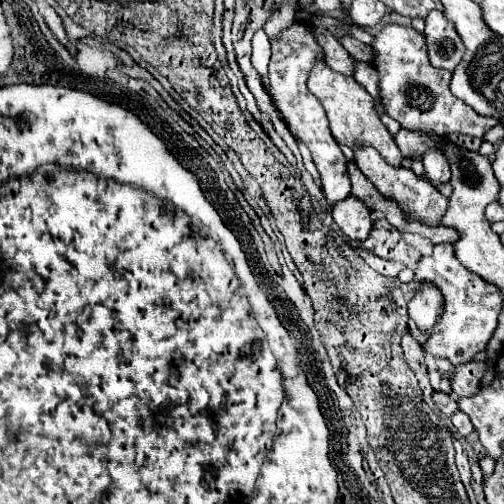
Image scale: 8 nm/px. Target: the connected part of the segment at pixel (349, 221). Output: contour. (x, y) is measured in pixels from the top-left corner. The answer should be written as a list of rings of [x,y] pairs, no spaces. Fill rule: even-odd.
[[[349,196],[333,206],[333,220],[347,240],[359,242],[363,242],[369,236],[373,226],[369,220],[369,210],[355,196]]]

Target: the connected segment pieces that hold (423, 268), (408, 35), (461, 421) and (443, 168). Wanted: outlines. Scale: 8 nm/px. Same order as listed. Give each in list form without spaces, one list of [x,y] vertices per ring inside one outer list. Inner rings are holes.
[[[437,244],[429,258],[421,258],[415,268],[415,280],[433,282],[444,298],[443,314],[435,326],[435,332],[423,344],[423,350],[433,358],[449,360],[453,366],[469,362],[477,352],[485,350],[497,328],[497,318],[503,308],[503,292],[481,280],[481,276],[469,272],[455,258],[451,244]]]
[[[387,24],[373,38],[373,68],[379,74],[379,96],[385,112],[395,118],[403,128],[427,128],[439,136],[453,132],[483,138],[483,134],[497,124],[493,118],[479,116],[465,102],[455,98],[449,90],[451,70],[433,68],[429,64],[429,52],[425,48],[425,34],[413,26]]]
[[[455,412],[455,414],[451,416],[451,422],[453,422],[453,426],[457,428],[457,432],[459,432],[461,436],[469,436],[469,434],[473,432],[473,424],[471,424],[469,416],[463,414],[463,412]]]
[[[441,150],[427,152],[423,156],[423,166],[425,166],[425,174],[433,186],[441,186],[441,184],[449,182],[451,170],[449,170],[449,162],[445,160]]]

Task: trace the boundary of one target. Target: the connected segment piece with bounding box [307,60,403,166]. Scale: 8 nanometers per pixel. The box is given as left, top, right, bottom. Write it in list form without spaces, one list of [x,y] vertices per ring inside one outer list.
[[[317,60],[309,80],[307,80],[307,88],[319,98],[319,102],[325,108],[325,114],[329,118],[331,124],[331,134],[339,144],[345,144],[349,148],[353,148],[355,144],[365,144],[365,146],[373,146],[391,166],[399,166],[401,164],[401,152],[397,148],[397,144],[393,142],[393,136],[387,132],[387,128],[381,124],[377,110],[373,106],[373,98],[369,96],[369,92],[365,88],[361,88],[353,76],[345,76],[339,74],[335,70],[331,70],[325,60]]]

